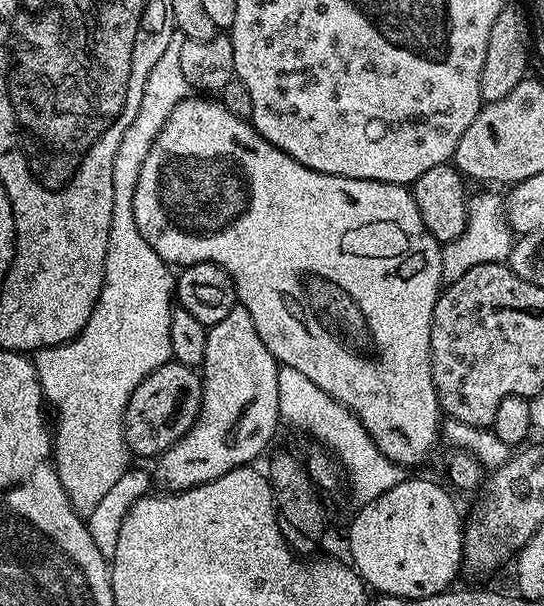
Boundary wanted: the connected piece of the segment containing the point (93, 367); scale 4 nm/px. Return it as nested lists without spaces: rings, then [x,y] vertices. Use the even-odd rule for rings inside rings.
[[[175,33],[168,41],[160,61],[152,65],[152,73],[148,73],[148,81],[144,81],[144,97],[140,97],[140,109],[133,118],[132,125],[124,129],[124,137],[120,137],[116,157],[112,157],[112,225],[108,229],[108,249],[104,257],[100,297],[92,309],[92,317],[88,317],[84,329],[77,337],[56,346],[42,347],[32,357],[43,396],[47,402],[52,401],[58,411],[58,423],[55,422],[52,437],[52,461],[61,485],[69,493],[70,504],[83,517],[90,516],[101,498],[129,470],[129,459],[132,457],[126,443],[125,416],[132,393],[140,385],[140,381],[148,377],[148,373],[172,359],[169,325],[176,308],[176,275],[171,264],[165,263],[156,253],[156,249],[152,249],[152,245],[144,241],[140,229],[136,229],[136,213],[132,209],[132,201],[136,181],[140,179],[140,165],[144,165],[144,157],[148,155],[148,149],[152,149],[152,141],[156,141],[172,109],[176,109],[179,101],[187,98],[191,90],[180,70],[182,41],[183,36]]]

